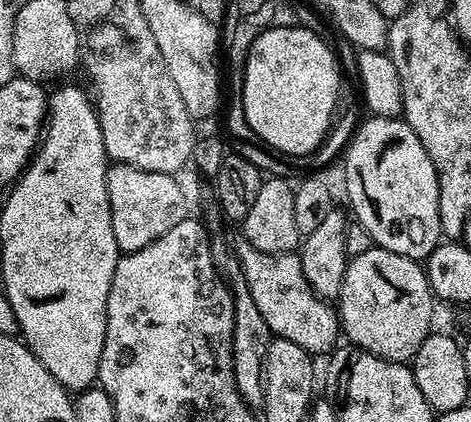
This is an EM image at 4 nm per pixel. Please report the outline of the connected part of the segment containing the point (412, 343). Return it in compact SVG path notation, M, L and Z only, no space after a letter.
M378 246L348 259L337 297L337 311L342 335L348 336L358 351L386 360L410 362L417 350L421 350L421 342L433 331L431 315L435 307L437 301L420 261Z

